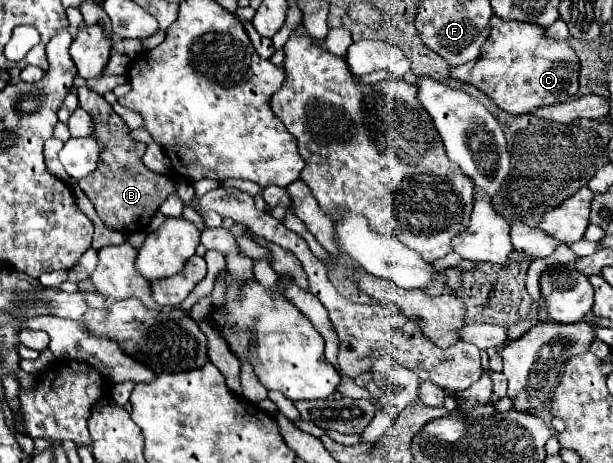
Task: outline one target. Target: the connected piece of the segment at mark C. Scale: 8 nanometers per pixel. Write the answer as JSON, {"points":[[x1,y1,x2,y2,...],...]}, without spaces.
{"points":[[493,16,491,34,481,46,481,54,475,60,475,64,471,66,471,62,467,62,461,66,453,66,449,74,451,78,473,84,477,90,485,92,501,110,509,114,527,114,533,108,541,108,557,102,571,102,579,90,579,70,581,70,579,58,567,40,547,38,545,28,539,24,529,24,519,20,501,20,499,16]]}

